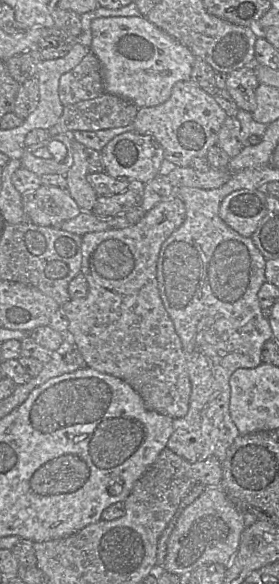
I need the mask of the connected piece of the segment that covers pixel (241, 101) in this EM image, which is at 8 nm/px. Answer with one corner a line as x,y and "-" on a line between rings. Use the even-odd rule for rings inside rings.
252,66
228,74
226,90
239,109
252,113
256,109
256,89
260,85

